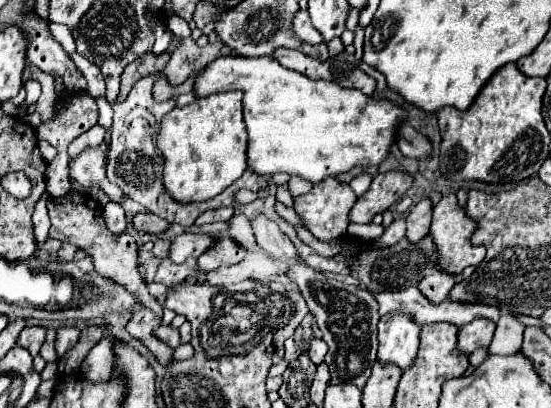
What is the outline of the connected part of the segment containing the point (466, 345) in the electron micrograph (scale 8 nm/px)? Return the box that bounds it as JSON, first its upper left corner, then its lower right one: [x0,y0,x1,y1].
[457,318,495,354]

